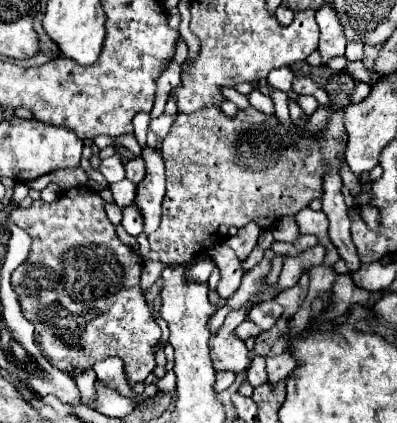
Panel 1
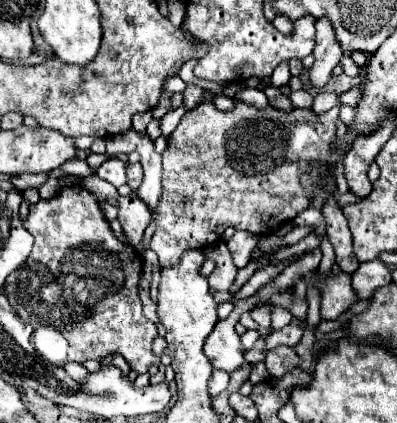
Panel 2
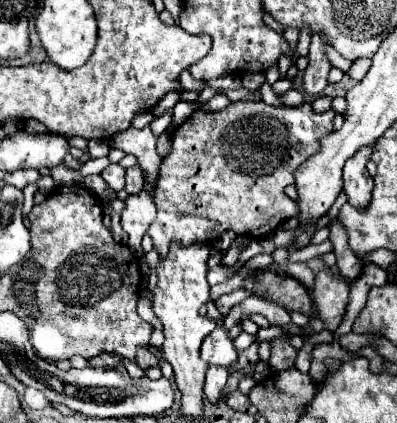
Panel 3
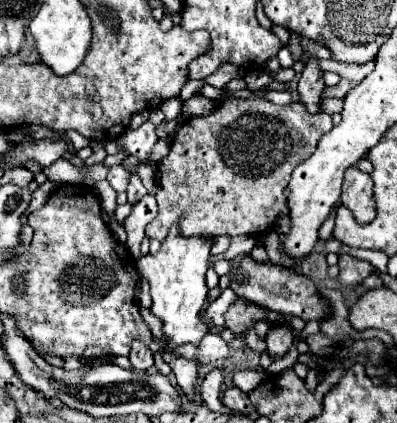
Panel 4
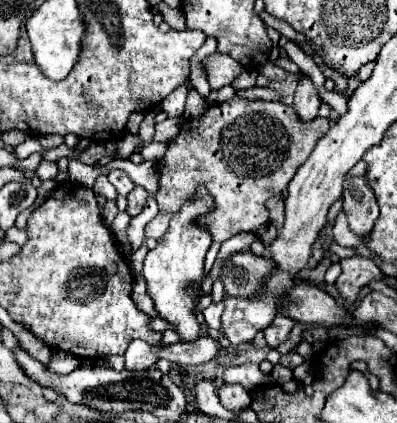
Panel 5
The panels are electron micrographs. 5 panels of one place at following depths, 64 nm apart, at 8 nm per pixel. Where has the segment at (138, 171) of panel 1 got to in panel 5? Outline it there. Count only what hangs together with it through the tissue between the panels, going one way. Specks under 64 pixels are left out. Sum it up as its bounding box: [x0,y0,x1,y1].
[128,186,148,216]

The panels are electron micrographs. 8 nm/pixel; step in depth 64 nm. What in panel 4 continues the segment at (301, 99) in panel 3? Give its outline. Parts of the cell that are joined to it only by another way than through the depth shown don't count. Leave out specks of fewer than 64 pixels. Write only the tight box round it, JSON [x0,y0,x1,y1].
[266,90,294,106]

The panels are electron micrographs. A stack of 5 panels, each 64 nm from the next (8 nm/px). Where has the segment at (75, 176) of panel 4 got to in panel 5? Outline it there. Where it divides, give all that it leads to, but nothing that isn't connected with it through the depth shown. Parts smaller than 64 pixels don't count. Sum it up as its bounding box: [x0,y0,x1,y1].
[36,162,60,180]

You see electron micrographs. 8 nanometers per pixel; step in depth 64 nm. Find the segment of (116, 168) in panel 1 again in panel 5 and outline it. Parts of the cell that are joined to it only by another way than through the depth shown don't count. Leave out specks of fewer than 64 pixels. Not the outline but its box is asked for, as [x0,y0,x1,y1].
[108,170,134,196]

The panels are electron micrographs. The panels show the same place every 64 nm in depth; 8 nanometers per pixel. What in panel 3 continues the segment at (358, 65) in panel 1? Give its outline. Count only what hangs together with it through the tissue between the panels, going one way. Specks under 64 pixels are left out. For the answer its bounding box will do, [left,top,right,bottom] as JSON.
[325,45,352,73]

